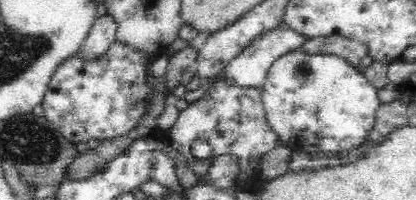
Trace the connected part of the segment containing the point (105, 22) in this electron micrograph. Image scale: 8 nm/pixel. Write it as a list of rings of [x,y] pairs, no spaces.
[[[110,16],[98,18],[85,38],[77,56],[84,61],[91,61],[101,57],[115,40],[116,24]]]

